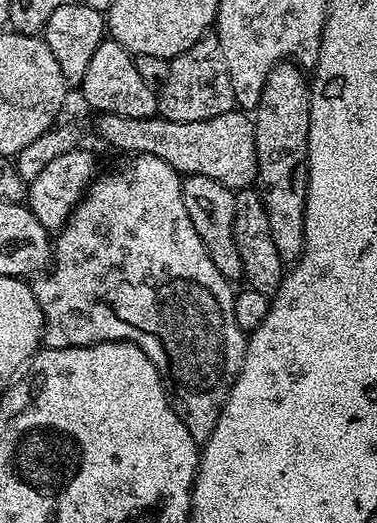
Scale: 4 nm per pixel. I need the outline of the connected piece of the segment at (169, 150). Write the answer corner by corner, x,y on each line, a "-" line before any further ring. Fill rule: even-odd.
235,109
228,113
220,113
220,117
208,117
208,121
168,121
158,115
152,117
124,117
123,115
99,114
98,135
107,139
118,151
130,151
135,155
151,155
160,157
160,161
168,161
172,169
183,176
203,175
212,177
212,181
220,181
220,185
231,189
246,189
258,178
258,162
256,161
256,133
254,120
247,112

